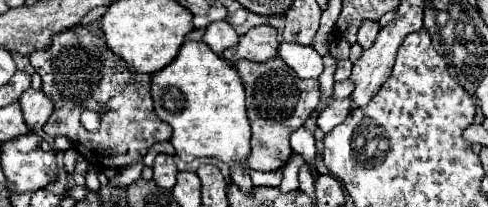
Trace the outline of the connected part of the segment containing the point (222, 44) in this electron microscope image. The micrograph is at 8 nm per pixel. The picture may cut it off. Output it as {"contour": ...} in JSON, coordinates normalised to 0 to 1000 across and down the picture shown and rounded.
{"contour":[[[439,101],[439,111],[430,111],[430,121],[422,130],[422,150],[418,150],[418,179],[414,179],[414,198],[418,198],[434,246],[443,246],[447,266],[451,266],[459,237],[484,217],[488,188],[492,188],[488,159],[484,159],[480,130],[475,130],[471,111],[463,111],[463,101]]]}

